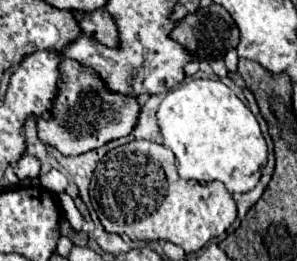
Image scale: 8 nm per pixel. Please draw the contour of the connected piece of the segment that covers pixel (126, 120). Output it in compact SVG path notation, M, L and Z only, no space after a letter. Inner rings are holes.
M76 60L60 62L60 78L54 104L48 116L36 118L38 138L62 152L64 156L78 156L96 150L110 140L128 136L140 116L140 102L136 96L126 96L120 92L110 92L100 74Z

